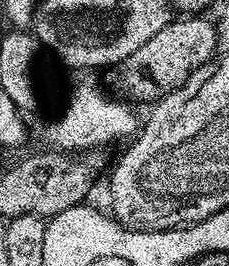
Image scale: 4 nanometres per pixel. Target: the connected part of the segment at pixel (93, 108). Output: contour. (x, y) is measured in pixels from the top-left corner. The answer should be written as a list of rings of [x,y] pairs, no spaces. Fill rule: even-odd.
[[[93,81],[79,82],[61,118],[49,125],[49,141],[53,144],[50,146],[57,151],[81,151],[77,149],[93,149],[96,145],[109,145],[112,141],[124,142],[132,138],[138,132],[139,117],[137,121],[136,115],[128,109],[130,106],[124,100],[113,97],[108,97]]]

